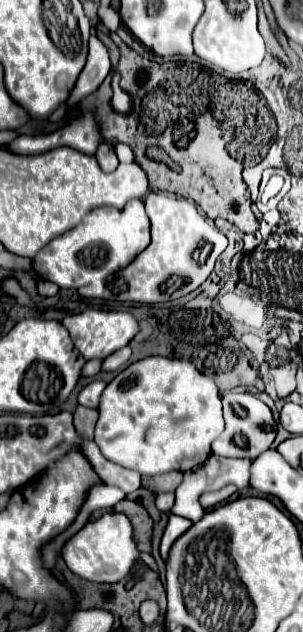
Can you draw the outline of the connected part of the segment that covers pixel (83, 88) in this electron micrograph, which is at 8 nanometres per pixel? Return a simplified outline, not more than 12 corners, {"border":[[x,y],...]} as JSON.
{"border":[[90,36],[87,64],[69,100],[49,116],[59,122],[69,106],[93,94],[111,70],[109,52]]}

